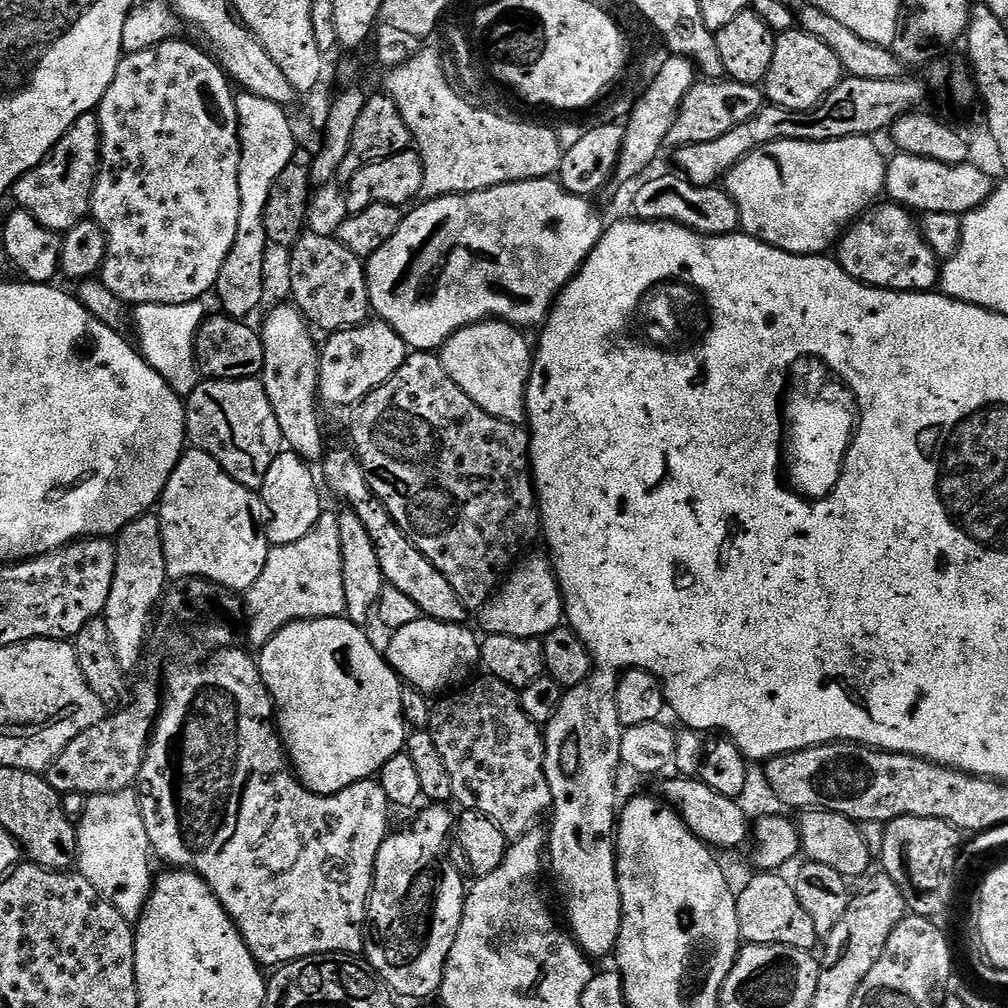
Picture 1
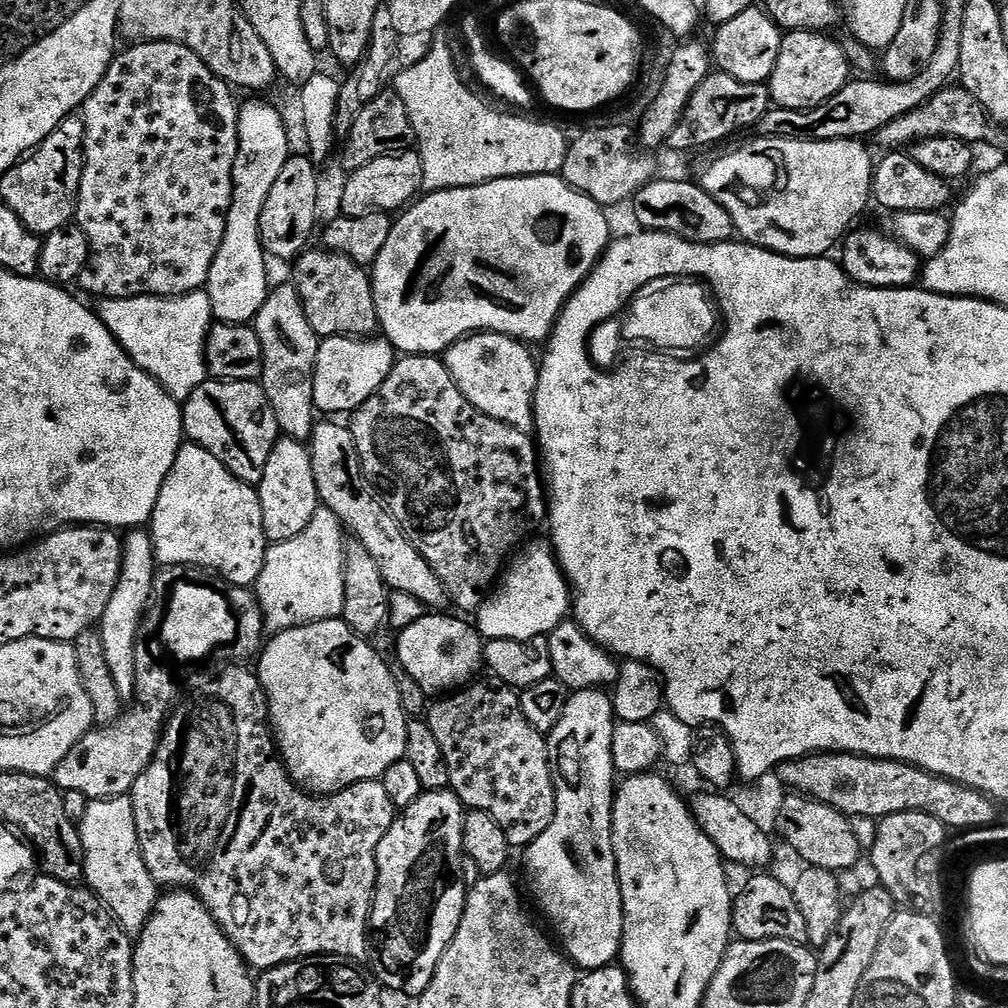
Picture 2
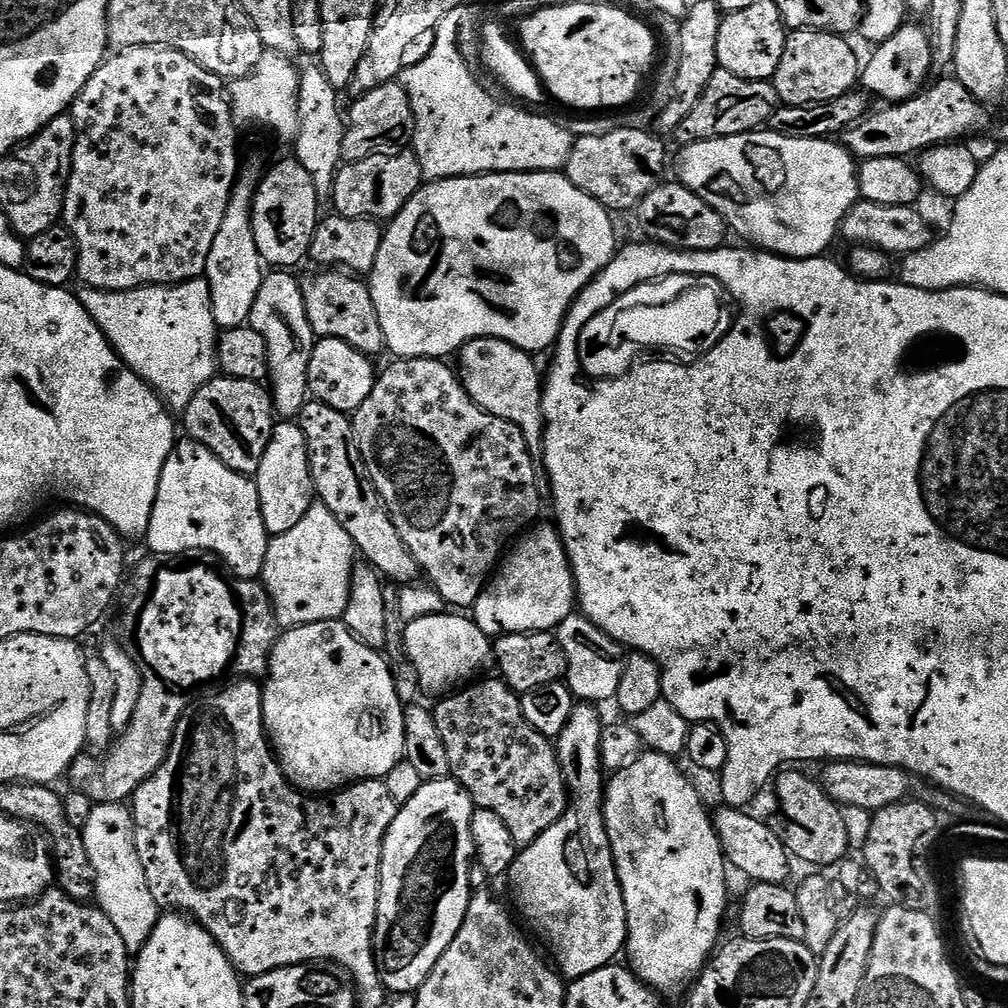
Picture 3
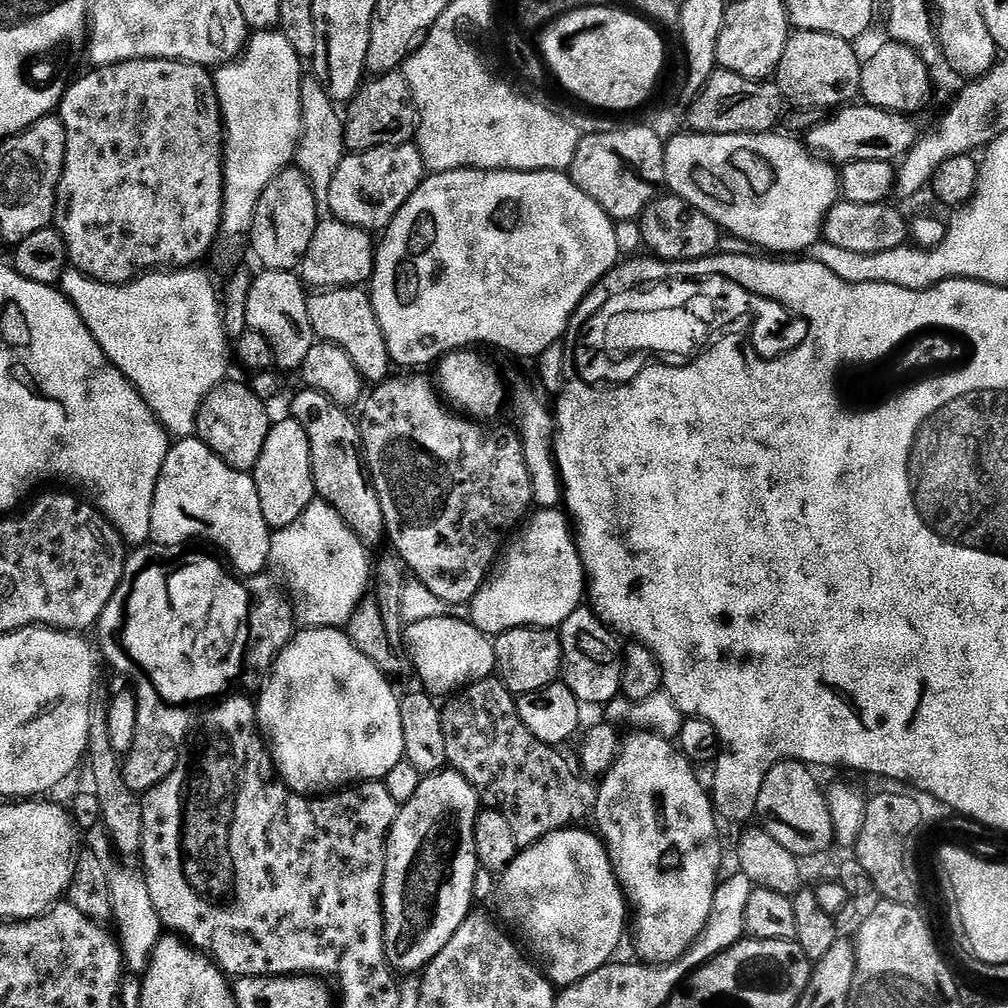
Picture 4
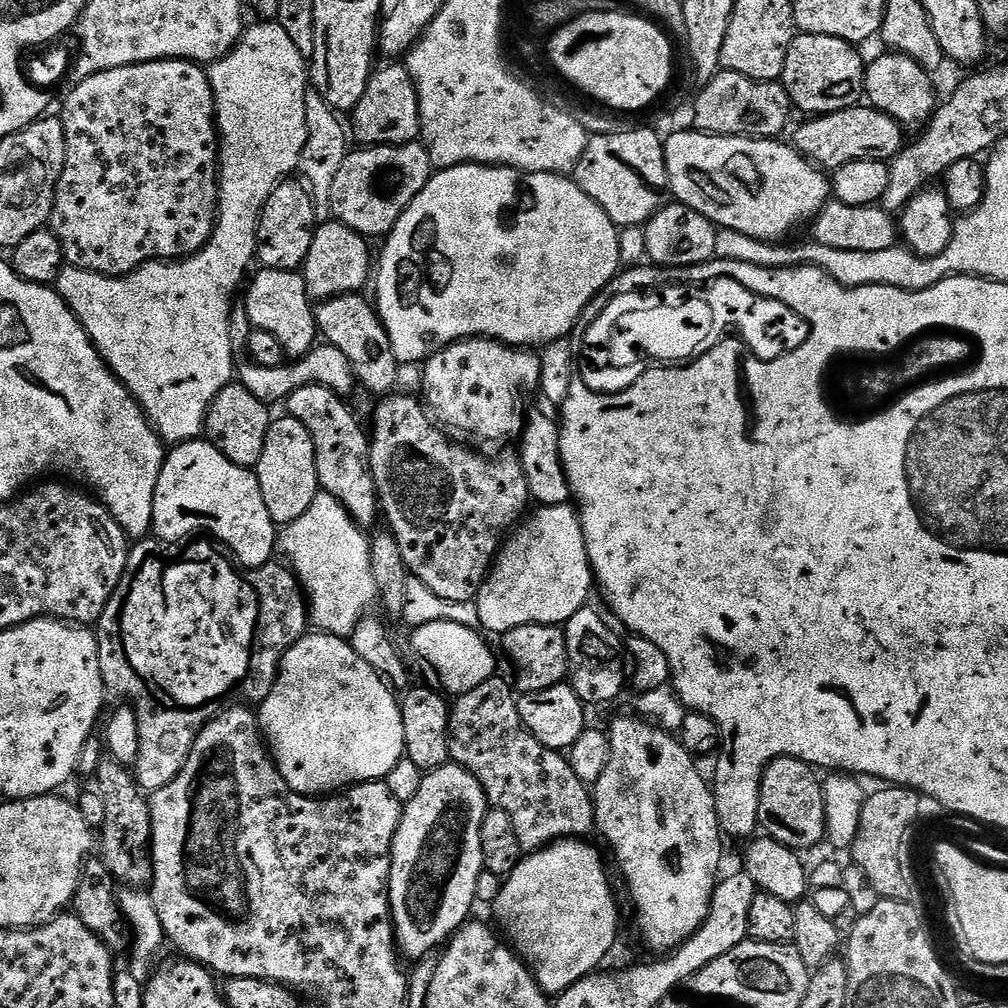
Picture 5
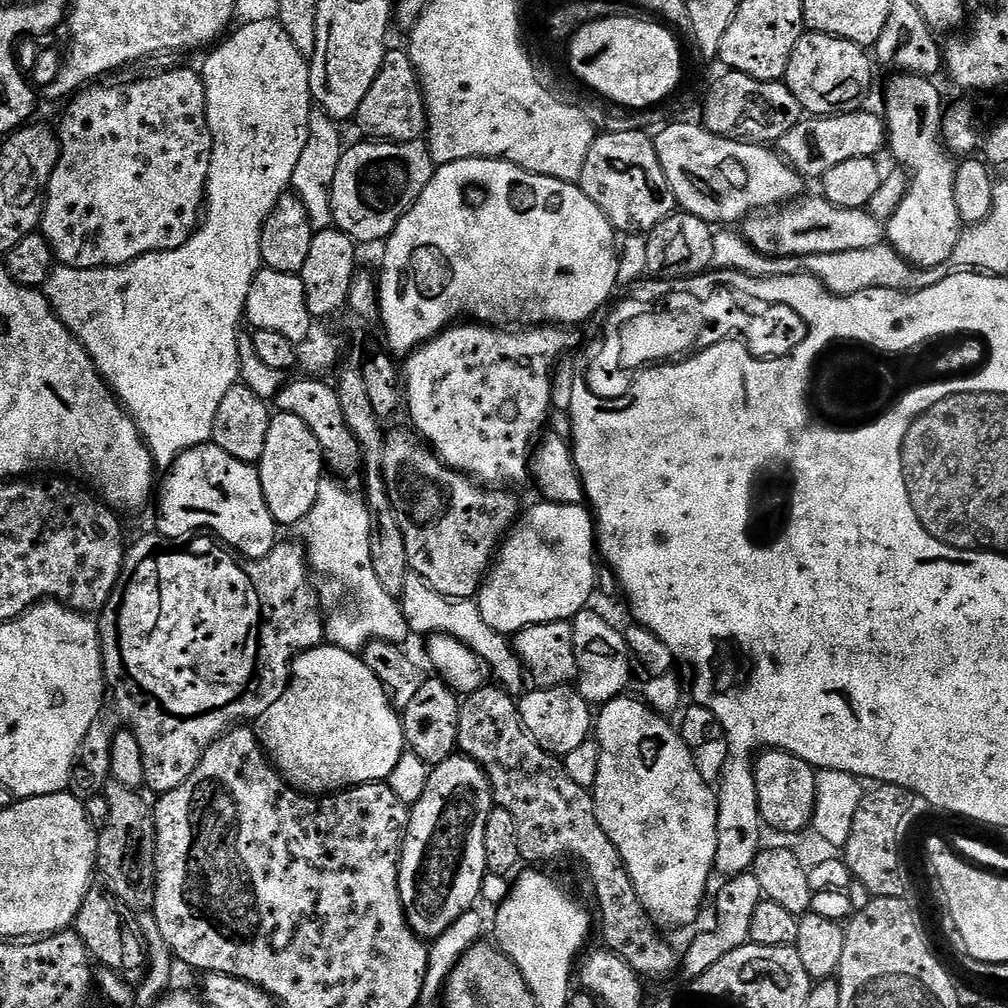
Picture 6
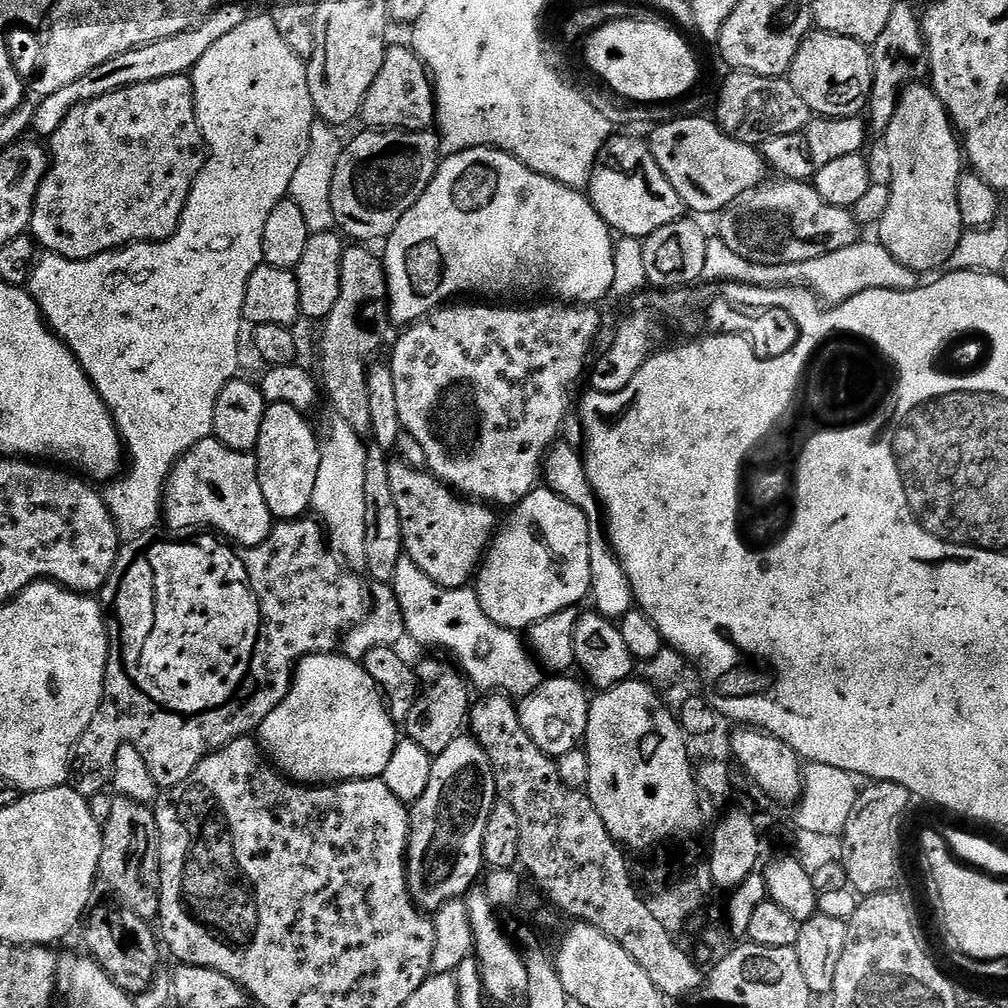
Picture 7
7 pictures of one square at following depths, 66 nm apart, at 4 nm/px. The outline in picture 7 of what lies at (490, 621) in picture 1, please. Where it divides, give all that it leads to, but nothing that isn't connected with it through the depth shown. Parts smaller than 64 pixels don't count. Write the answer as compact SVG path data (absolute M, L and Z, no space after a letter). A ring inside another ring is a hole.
M538 486L509 516L474 577L474 591L495 624L526 630L550 614L580 606L591 593L588 519L578 506L570 506L546 486Z

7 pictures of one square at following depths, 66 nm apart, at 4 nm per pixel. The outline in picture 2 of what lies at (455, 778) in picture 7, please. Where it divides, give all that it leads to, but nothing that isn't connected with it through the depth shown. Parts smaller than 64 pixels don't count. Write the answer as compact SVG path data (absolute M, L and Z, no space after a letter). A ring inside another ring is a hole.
M441 790L439 792L425 791L408 808L403 809L397 815L396 821L386 830L382 842L376 851L376 892L372 896L372 915L368 917L368 926L370 929L370 969L371 975L385 989L392 992L405 992L412 998L418 998L430 986L434 978L434 970L442 958L442 954L450 946L454 934L460 925L460 919L464 913L464 897L466 887L464 885L464 813L466 809L462 801L450 790Z

